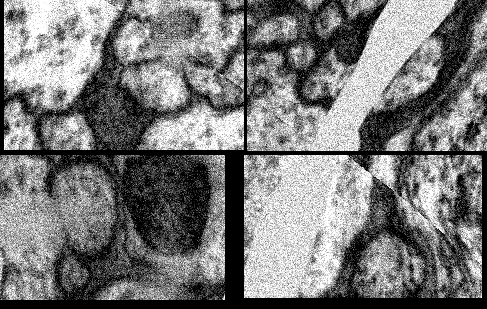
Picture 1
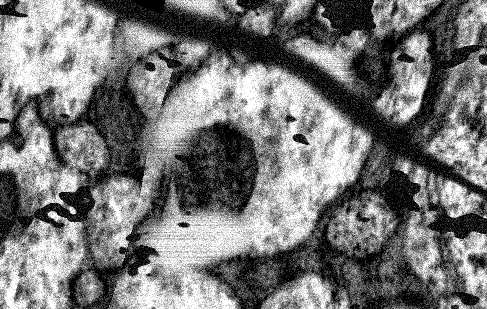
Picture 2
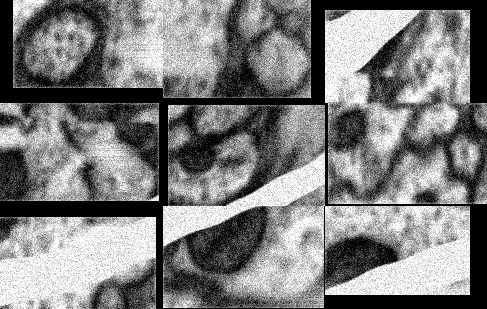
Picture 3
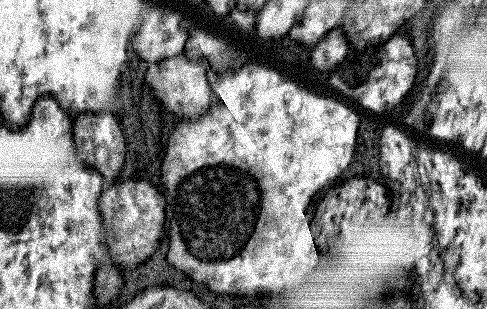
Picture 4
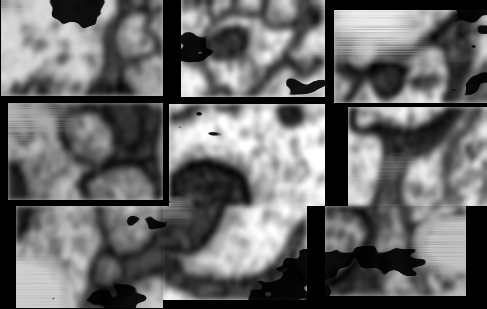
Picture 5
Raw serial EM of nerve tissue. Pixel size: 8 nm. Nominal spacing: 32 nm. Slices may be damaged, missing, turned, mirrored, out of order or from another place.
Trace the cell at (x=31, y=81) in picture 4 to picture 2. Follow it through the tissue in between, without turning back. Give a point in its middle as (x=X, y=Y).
(x=50, y=35)

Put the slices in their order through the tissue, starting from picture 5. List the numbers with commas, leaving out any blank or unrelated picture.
5, 3, 2, 1, 4

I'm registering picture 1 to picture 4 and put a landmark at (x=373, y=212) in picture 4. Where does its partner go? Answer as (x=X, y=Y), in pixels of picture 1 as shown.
(x=411, y=275)

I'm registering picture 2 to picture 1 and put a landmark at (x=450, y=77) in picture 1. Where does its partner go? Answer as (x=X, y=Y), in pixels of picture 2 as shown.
(x=435, y=96)

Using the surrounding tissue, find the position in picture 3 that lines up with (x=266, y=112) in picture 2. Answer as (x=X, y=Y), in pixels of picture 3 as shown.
(x=407, y=231)

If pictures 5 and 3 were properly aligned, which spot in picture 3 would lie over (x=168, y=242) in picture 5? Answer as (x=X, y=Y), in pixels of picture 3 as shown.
(x=208, y=263)

